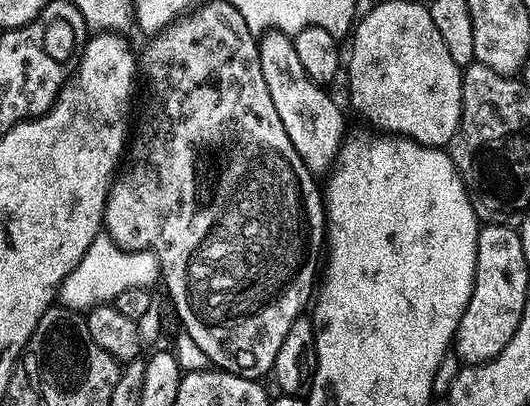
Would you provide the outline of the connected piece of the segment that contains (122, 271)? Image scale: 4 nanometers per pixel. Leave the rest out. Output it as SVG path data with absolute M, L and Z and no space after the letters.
M101 235L90 243L86 255L77 265L71 266L66 279L60 285L58 294L59 304L64 304L72 311L87 311L98 305L115 302L118 295L127 289L148 289L159 282L160 261L152 253L129 253L127 249L120 249L113 243L111 237Z

